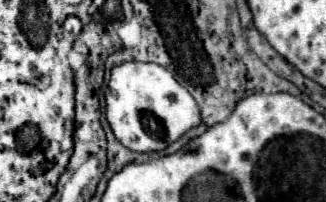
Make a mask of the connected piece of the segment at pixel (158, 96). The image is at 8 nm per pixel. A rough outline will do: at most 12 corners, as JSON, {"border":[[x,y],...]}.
{"border":[[158,64],[112,70],[106,120],[134,152],[200,126],[190,92]]}

